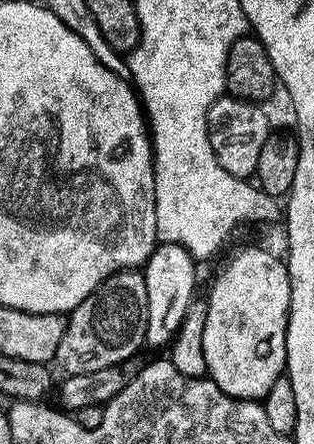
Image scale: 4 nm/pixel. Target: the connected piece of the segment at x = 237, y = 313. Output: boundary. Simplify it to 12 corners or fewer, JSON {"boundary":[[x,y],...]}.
{"boundary":[[240,250],[206,295],[207,377],[262,400],[286,370],[283,257]]}

